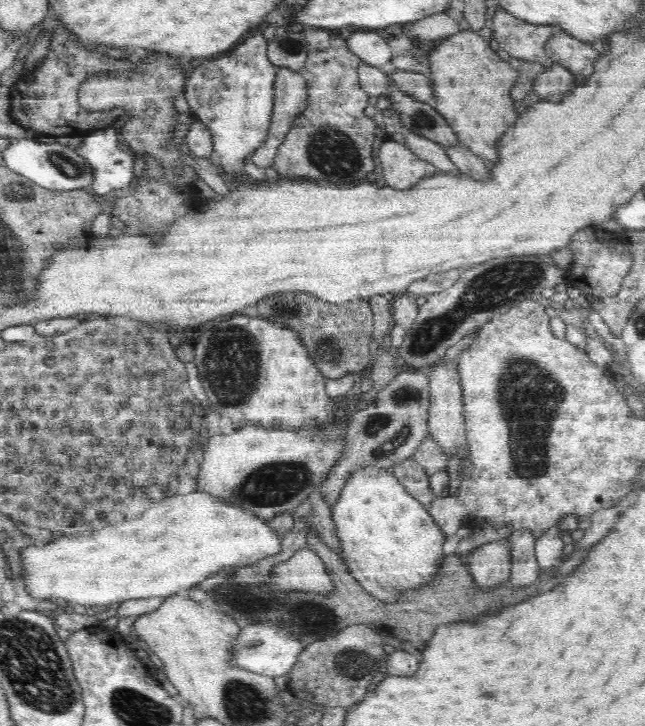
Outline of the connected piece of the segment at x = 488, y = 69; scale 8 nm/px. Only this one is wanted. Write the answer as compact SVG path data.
M465 26L430 52L428 63L433 80L435 109L450 123L460 144L487 163L498 161L498 140L518 120L510 96L518 71L490 49L489 41Z

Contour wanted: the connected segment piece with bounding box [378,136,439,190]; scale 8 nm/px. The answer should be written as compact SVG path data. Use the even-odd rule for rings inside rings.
M382 136L378 156L387 186L396 190L408 190L421 182L422 178L439 173L433 164L418 158L397 137Z

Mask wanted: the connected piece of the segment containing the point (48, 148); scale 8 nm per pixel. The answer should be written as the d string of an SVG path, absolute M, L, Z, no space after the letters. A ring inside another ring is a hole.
M15 139L3 150L3 159L8 169L22 174L32 182L48 190L74 190L82 187L91 189L93 170L75 149L60 143L42 143L37 139Z

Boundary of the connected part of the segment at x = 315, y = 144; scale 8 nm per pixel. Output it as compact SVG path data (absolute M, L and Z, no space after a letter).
M334 38L327 49L311 51L305 65L299 73L307 82L307 104L302 114L294 120L292 130L288 131L284 142L280 144L274 158L274 170L280 178L312 178L320 183L332 182L332 186L352 185L374 170L372 144L379 140L381 133L378 123L366 116L364 108L368 106L369 94L359 85L358 67L362 63L348 46L344 38Z

